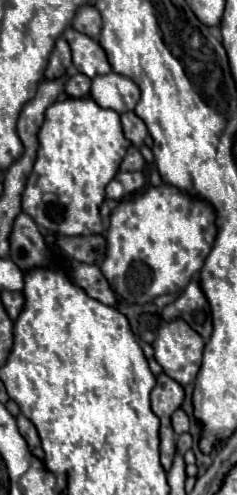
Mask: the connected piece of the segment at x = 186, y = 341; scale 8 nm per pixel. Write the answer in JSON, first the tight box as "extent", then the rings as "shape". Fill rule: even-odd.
{"extent":[154,322,204,386],"shape":[[[162,322],[154,340],[154,358],[182,386],[196,380],[202,366],[204,340],[186,322]]]}

